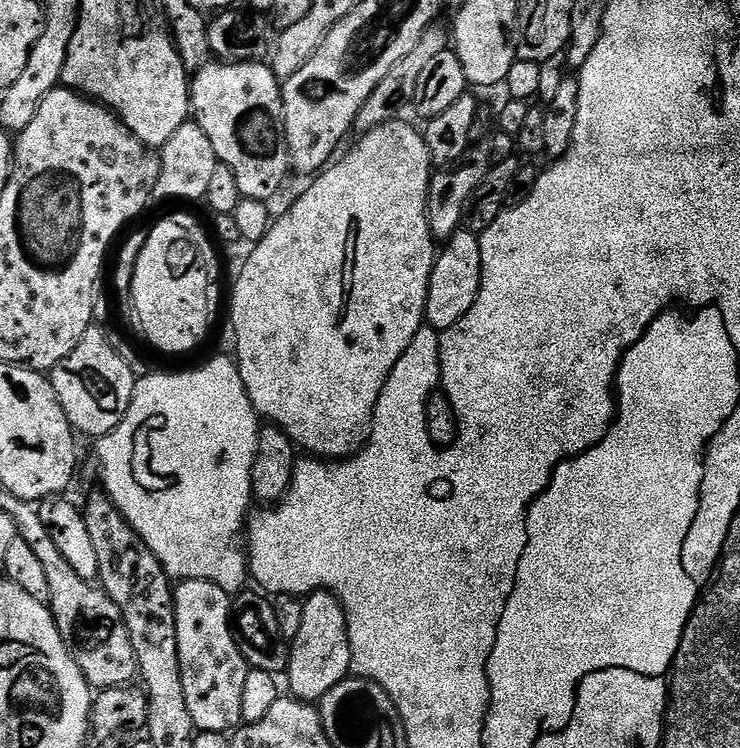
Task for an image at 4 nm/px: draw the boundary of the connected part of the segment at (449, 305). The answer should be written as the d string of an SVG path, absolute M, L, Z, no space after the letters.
M461 230L447 239L448 244L439 249L436 264L428 283L428 301L424 307L427 327L445 332L460 320L474 306L482 282L482 250L480 237L475 232Z

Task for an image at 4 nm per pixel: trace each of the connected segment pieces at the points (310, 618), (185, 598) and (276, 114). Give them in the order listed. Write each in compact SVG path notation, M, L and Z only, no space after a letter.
M331 590L308 593L302 610L302 624L298 626L298 634L291 637L290 647L286 652L286 664L287 660L291 695L305 702L319 701L338 682L349 679L352 655L346 614L339 598Z
M182 580L175 585L174 614L178 626L178 662L182 666L182 691L186 694L186 707L197 729L224 732L239 725L242 720L242 690L246 687L246 674L250 670L246 653L240 648L232 626L232 600L229 593L209 580Z
M209 62L190 84L190 108L195 123L206 130L206 138L214 145L217 161L225 164L238 182L238 190L245 200L272 202L290 173L288 139L284 129L284 94L281 81L264 62L226 64Z

